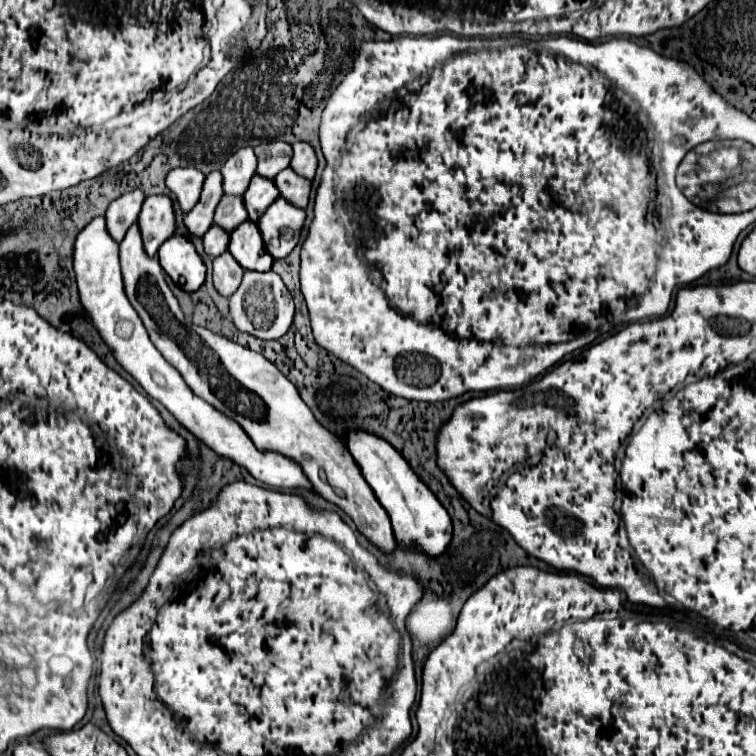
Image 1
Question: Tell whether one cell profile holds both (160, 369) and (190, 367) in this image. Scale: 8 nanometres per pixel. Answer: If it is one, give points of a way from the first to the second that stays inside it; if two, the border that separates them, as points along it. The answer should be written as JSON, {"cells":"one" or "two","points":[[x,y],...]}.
{"cells":"two","points":[[148,332],[152,344],[164,356],[168,364],[171,364],[179,372],[188,388],[196,396],[208,401],[208,403]]}

